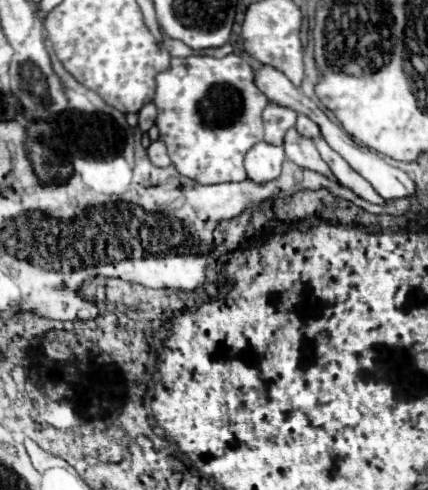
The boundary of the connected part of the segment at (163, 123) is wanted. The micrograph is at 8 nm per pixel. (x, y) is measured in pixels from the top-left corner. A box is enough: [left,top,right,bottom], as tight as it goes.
[154,53,268,185]

